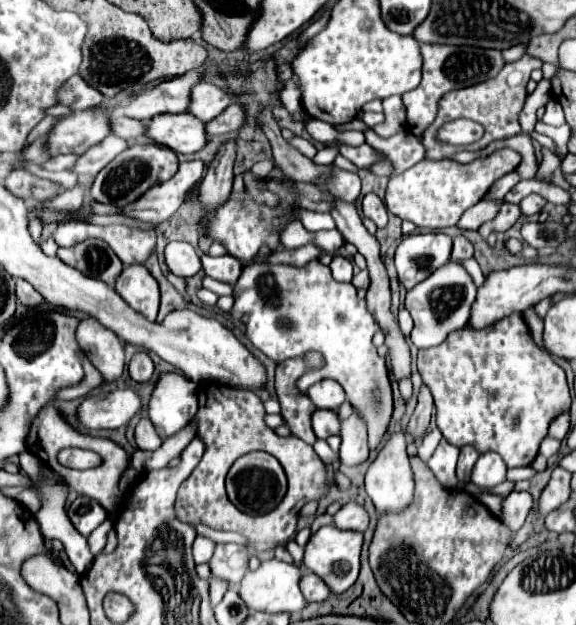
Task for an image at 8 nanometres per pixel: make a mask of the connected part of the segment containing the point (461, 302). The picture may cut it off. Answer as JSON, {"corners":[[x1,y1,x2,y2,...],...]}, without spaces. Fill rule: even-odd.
{"corners":[[451,261,439,267,439,271,431,273,425,281,417,283,411,291,407,291,405,307,415,321,415,327,411,331,413,345,417,349,435,347,443,343,451,331,465,327,471,317,471,305,475,301,475,295,477,295,477,287,473,285,469,273,461,265]]}

